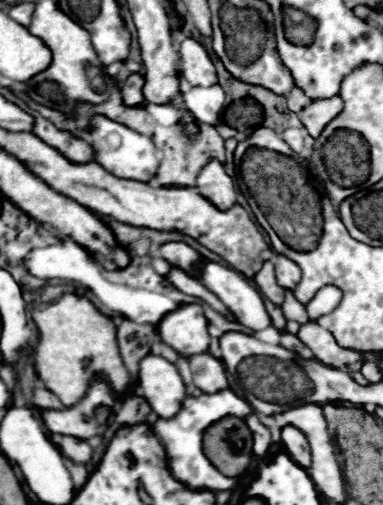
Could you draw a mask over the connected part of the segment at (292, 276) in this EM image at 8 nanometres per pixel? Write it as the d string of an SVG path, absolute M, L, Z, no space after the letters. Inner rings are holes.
M274 253L270 261L276 267L276 281L286 289L294 289L302 277L300 267L292 259L288 259L286 255L280 255L280 253Z

